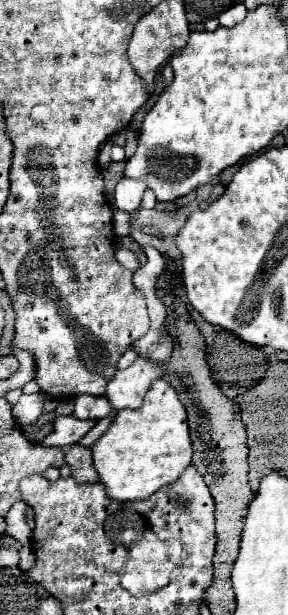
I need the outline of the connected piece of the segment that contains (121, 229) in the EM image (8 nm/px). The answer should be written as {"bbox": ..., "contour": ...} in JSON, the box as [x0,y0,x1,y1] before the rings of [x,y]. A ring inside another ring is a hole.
{"bbox":[113,210,129,238],"contour":[[[120,210],[115,211],[113,215],[113,226],[116,238],[129,236],[129,214]]]}

